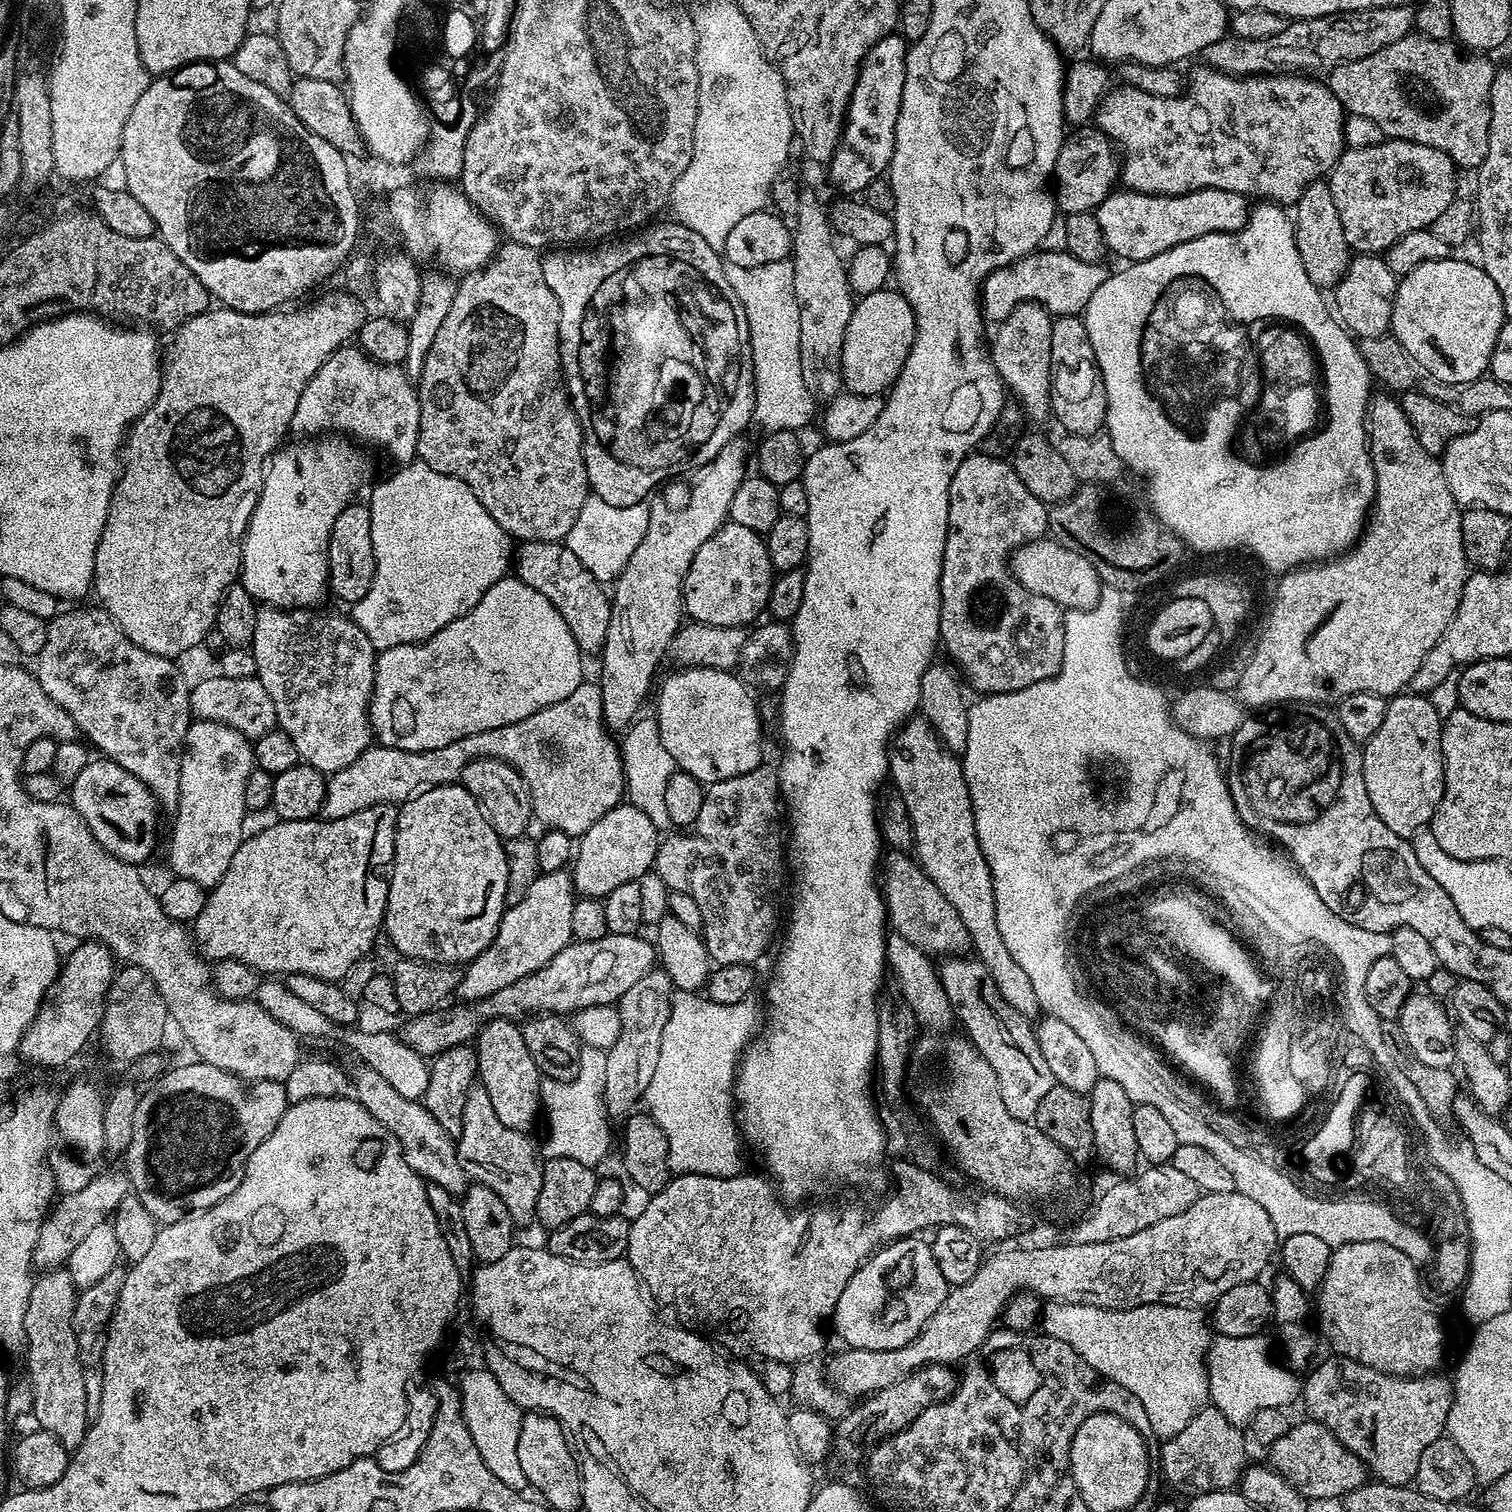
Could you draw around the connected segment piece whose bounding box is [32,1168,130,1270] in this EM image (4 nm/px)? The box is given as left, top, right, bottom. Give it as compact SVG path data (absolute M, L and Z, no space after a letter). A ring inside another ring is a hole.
M103 1169L83 1190L65 1193L45 1216L38 1242L32 1251L33 1265L40 1270L65 1265L75 1247L86 1238L87 1232L107 1223L122 1198L129 1193L127 1175L121 1170ZM119 1170L119 1171L118 1171ZM61 1200L61 1201L60 1201Z

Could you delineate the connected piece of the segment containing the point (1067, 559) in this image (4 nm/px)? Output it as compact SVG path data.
M1041 538L1031 540L1012 553L1010 557L1012 575L1022 586L1034 594L1042 594L1042 598L1050 598L1050 602L1060 605L1064 610L1090 610L1098 602L1102 581L1082 554L1074 554L1057 540Z

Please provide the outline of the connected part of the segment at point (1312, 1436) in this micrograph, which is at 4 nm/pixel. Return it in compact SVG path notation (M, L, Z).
M1304 1418L1301 1424L1293 1423L1288 1432L1274 1441L1266 1453L1267 1463L1273 1470L1312 1502L1339 1501L1348 1491L1362 1486L1366 1481L1366 1469L1362 1461L1350 1454L1350 1450L1346 1450L1346 1446L1342 1446L1342 1442L1338 1442L1334 1434L1326 1430L1326 1426L1311 1418Z

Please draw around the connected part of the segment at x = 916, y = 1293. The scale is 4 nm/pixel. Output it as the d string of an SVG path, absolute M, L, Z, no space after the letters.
M906 1236L884 1245L861 1264L850 1282L846 1282L831 1323L836 1324L836 1332L847 1347L898 1350L898 1346L906 1346L906 1342L914 1339L922 1326L930 1322L930 1314L942 1306L950 1285L942 1278L938 1262L934 1262L931 1243L920 1239L924 1238Z

